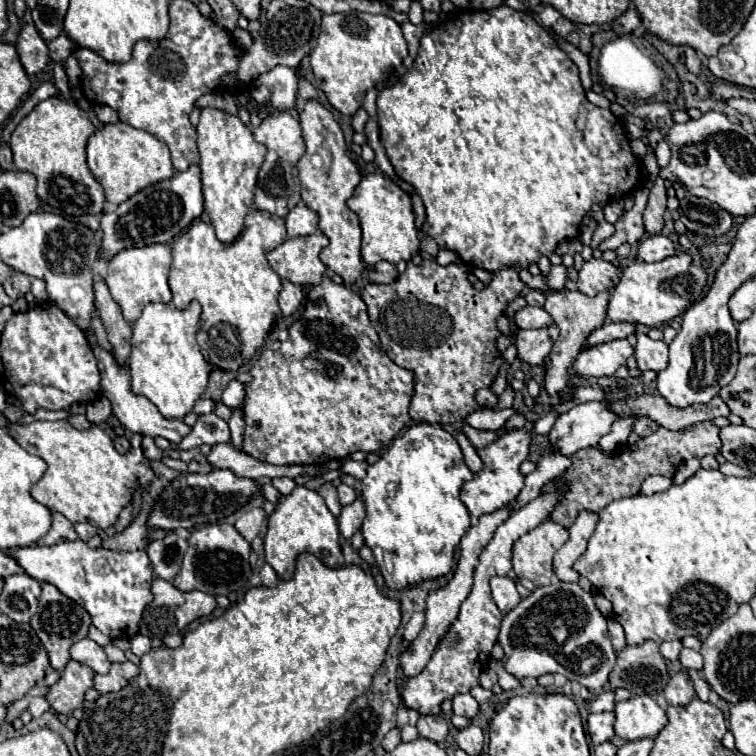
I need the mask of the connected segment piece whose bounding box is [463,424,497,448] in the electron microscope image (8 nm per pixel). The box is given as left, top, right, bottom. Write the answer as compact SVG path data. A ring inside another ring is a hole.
M469 424L463 426L463 432L465 436L469 438L469 442L475 446L475 448L483 448L487 444L491 444L495 438L497 438L497 432L483 432L483 430L475 430L471 428Z

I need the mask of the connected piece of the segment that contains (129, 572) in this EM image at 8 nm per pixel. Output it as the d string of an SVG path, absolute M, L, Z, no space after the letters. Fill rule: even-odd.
M83 540L61 542L55 546L27 546L11 552L19 566L39 582L53 584L61 594L83 606L95 628L111 638L133 638L145 606L153 600L151 580L153 566L145 550L113 552L105 548L89 548Z

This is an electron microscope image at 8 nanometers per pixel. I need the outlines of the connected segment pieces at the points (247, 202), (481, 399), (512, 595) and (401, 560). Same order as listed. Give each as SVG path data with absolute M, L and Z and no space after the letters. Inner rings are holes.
M203 108L197 124L197 146L201 154L201 180L205 196L205 212L221 242L233 242L241 230L245 214L253 206L253 192L257 184L257 172L265 158L265 146L259 144L241 118L217 108Z
M481 388L481 390L477 390L475 400L477 400L477 404L479 404L481 408L497 408L497 404L499 404L499 396L497 396L491 388Z
M495 576L491 580L491 592L493 592L495 604L499 606L499 610L503 614L511 612L521 600L521 596L519 596L519 592L515 588L515 582L509 576Z
M419 422L407 428L391 442L391 446L387 446L381 458L367 468L367 474L361 480L361 498L367 510L361 530L365 536L365 544L373 550L389 588L405 588L409 584L419 584L429 578L439 578L451 570L453 552L471 526L469 510L459 498L461 484L469 478L473 478L473 472L465 466L461 448L455 438L443 428L433 426L429 422ZM391 482L395 484L393 496L387 488Z

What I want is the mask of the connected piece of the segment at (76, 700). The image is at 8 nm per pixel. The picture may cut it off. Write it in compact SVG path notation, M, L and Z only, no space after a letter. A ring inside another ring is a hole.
M69 660L61 678L47 692L47 702L59 714L71 714L83 704L83 694L93 686L93 670L77 660Z

